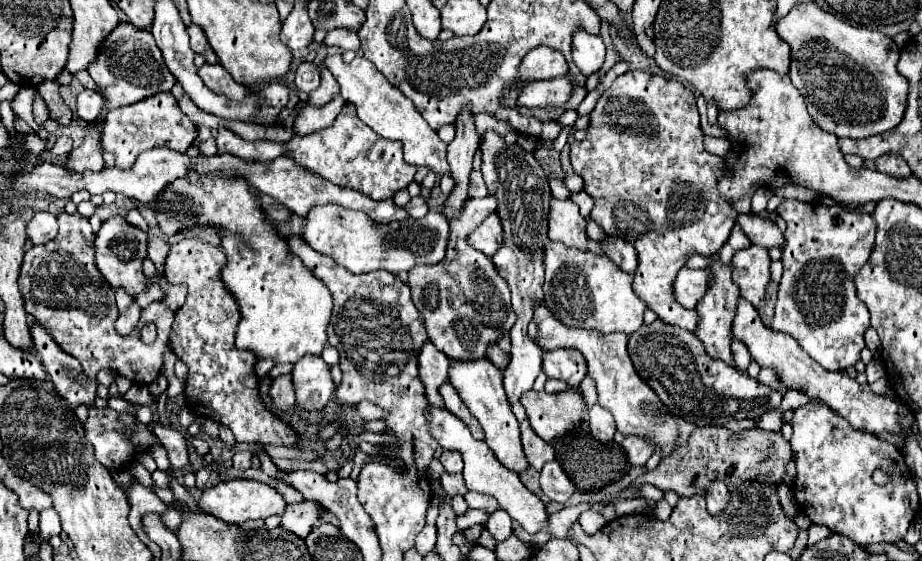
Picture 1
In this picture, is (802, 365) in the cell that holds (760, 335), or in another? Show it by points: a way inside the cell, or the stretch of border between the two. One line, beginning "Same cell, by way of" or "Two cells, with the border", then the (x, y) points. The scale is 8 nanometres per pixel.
Same cell, by way of (778, 354)

